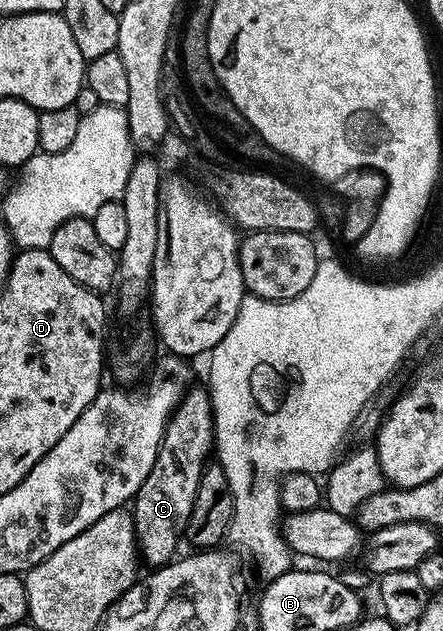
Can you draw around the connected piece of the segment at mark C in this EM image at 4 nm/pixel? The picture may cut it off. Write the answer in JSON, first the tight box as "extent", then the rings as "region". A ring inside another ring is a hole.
{"extent":[131,385,215,568],"region":[[[190,385],[169,417],[155,464],[131,504],[139,554],[151,568],[164,566],[178,553],[177,546],[183,540],[194,508],[199,480],[215,450],[213,405],[208,389],[197,385]]]}

